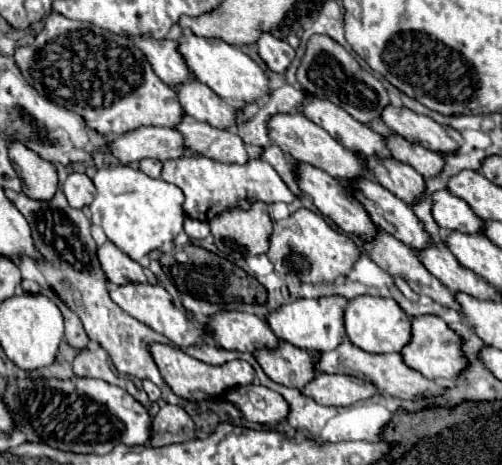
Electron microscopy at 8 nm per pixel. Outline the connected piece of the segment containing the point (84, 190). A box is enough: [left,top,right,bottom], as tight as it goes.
[63,174,95,208]

